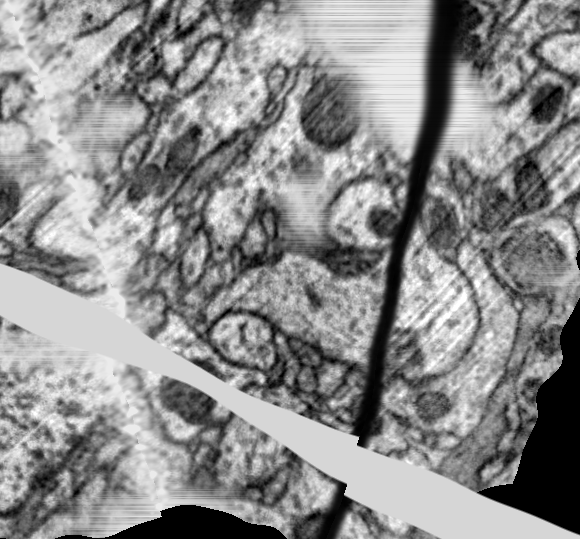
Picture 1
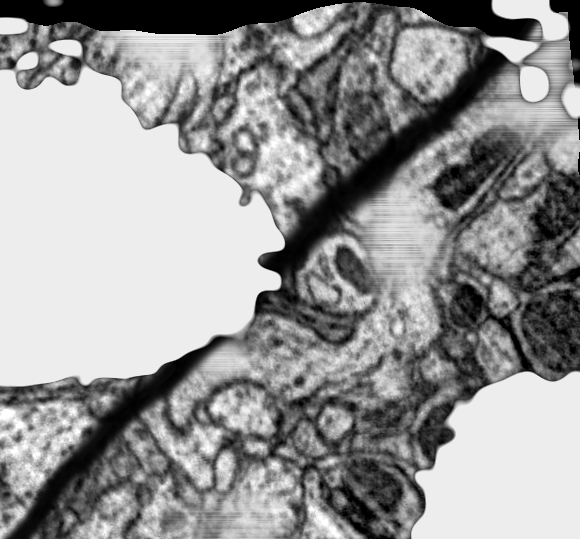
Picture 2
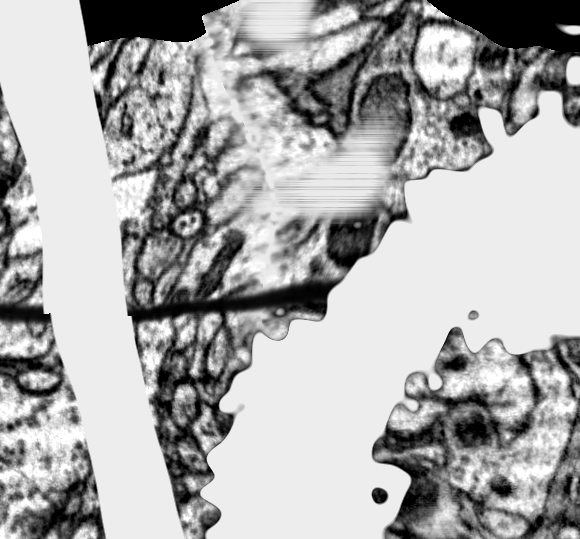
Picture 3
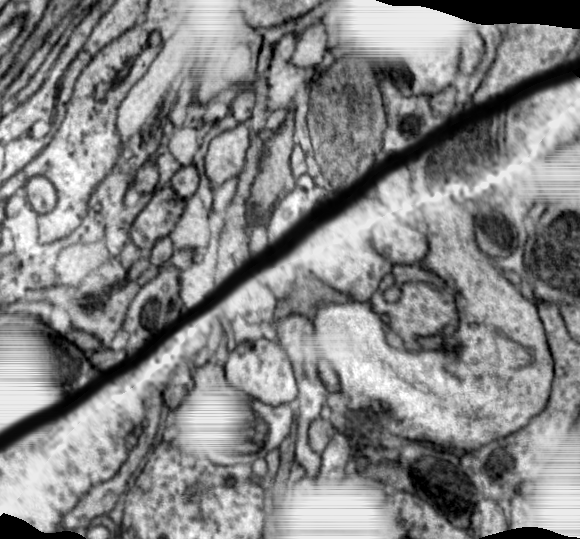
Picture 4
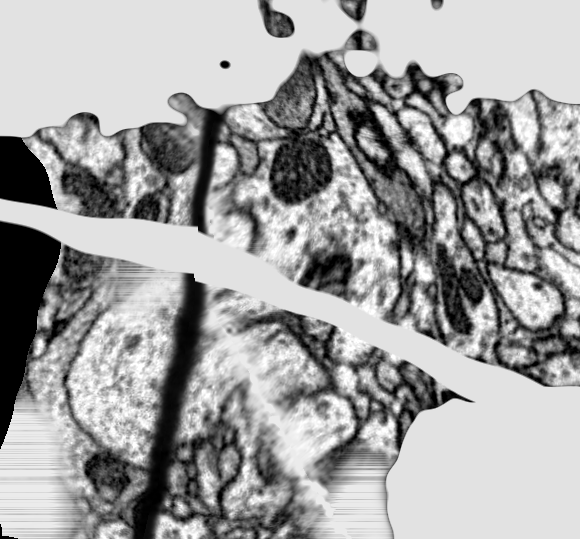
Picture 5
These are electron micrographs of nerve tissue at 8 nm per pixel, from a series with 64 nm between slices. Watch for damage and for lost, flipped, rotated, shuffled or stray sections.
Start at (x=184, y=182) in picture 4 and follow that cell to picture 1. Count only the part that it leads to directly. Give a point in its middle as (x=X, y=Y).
(x=156, y=90)

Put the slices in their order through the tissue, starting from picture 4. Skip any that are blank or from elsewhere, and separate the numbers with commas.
4, 5, 1, 3, 2

